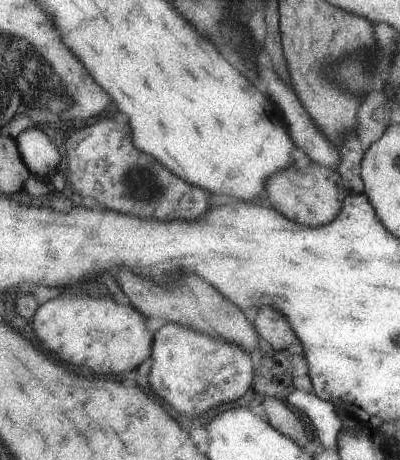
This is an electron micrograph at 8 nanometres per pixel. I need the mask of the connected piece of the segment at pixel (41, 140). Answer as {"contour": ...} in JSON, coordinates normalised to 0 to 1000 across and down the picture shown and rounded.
{"contour":[[[90,276],[73,278],[50,289],[43,309],[60,352],[90,385],[115,387],[145,374],[155,357],[155,330],[115,287]]]}

